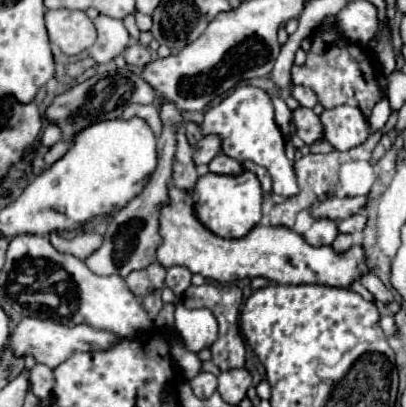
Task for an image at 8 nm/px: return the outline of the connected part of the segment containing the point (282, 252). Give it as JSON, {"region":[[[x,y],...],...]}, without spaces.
{"region":[[[170,186],[170,202],[166,206],[162,206],[160,236],[162,236],[162,246],[158,248],[158,262],[164,268],[184,266],[192,274],[202,274],[204,278],[216,280],[220,284],[230,284],[234,280],[262,276],[274,284],[322,284],[322,286],[350,288],[356,280],[360,280],[360,274],[368,272],[364,268],[366,254],[360,244],[352,244],[346,252],[336,252],[332,246],[310,246],[298,232],[294,232],[292,228],[286,228],[286,226],[256,226],[244,238],[234,238],[234,240],[220,238],[198,220],[196,212],[194,212],[194,198],[188,192],[182,192],[174,186]]]}

